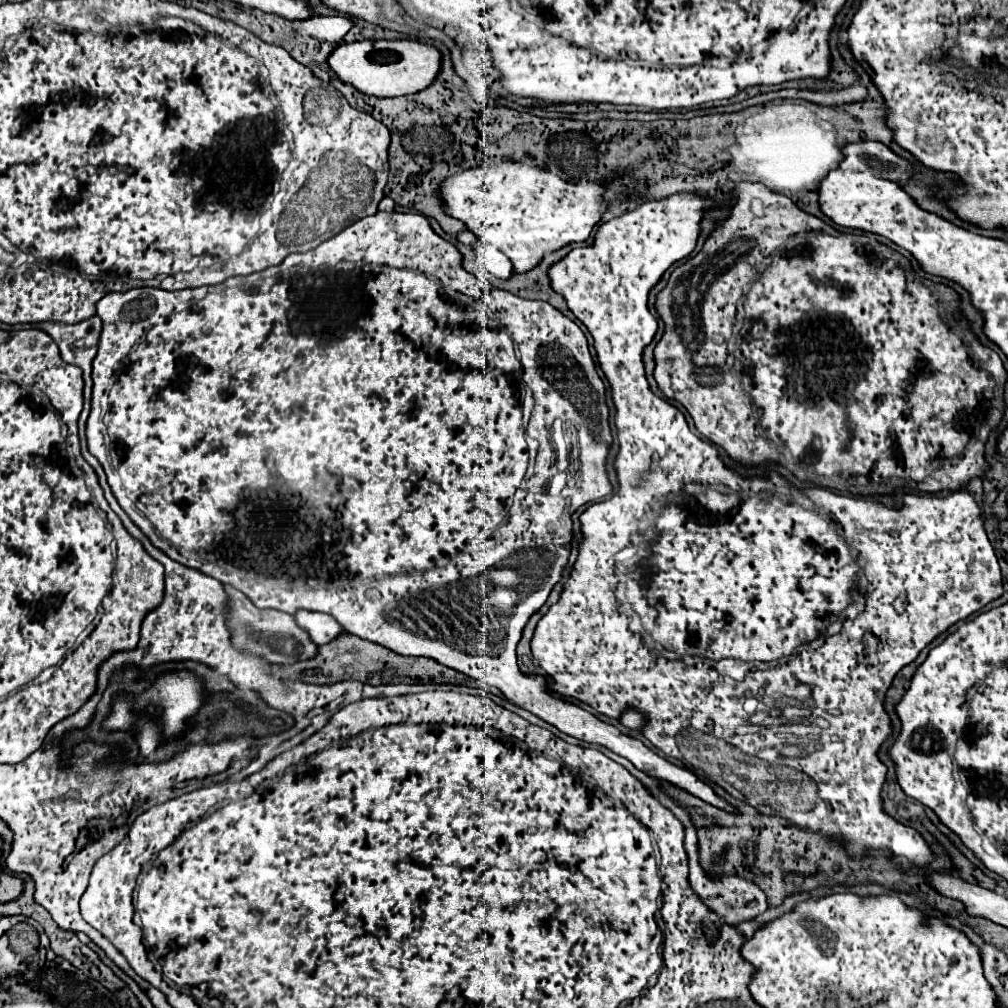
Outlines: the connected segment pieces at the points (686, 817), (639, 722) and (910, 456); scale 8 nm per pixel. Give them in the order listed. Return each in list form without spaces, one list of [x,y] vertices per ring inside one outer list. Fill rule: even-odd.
[[[669,797],[667,803],[669,803],[667,807],[669,807],[669,809],[681,819],[681,823],[685,825],[685,831],[687,831],[687,835],[685,835],[685,849],[687,849],[687,855],[689,855],[689,869],[691,869],[691,873],[689,873],[689,883],[691,883],[693,891],[703,899],[703,903],[705,903],[709,909],[713,909],[715,913],[719,913],[727,923],[733,923],[733,925],[737,925],[737,923],[741,923],[741,921],[747,921],[747,919],[753,919],[755,915],[763,913],[763,911],[769,907],[769,905],[767,905],[767,895],[765,895],[755,883],[751,883],[751,881],[747,881],[747,879],[741,879],[741,877],[737,877],[737,875],[721,875],[719,879],[711,879],[711,877],[707,875],[707,871],[699,865],[699,839],[697,839],[697,829],[695,829],[695,823],[693,823],[689,811],[687,811],[683,805],[679,805],[677,801],[673,801],[671,797]]]
[[[627,709],[625,713],[623,713],[623,717],[621,717],[621,723],[625,725],[625,727],[629,727],[629,729],[641,729],[643,727],[643,717],[637,713],[637,711],[633,711],[633,709]]]
[[[739,183],[733,191],[733,201],[735,207],[731,209],[731,217],[711,233],[701,253],[671,273],[667,287],[657,295],[655,305],[665,321],[663,339],[655,347],[655,381],[669,399],[679,401],[689,411],[697,431],[723,447],[731,459],[745,465],[775,461],[795,473],[801,481],[851,495],[877,493],[871,491],[871,485],[887,485],[893,479],[915,481],[919,483],[919,491],[925,493],[937,493],[941,489],[957,491],[967,485],[971,477],[983,475],[989,469],[983,457],[985,441],[1003,415],[1003,403],[999,403],[999,399],[995,401],[995,385],[997,391],[1001,391],[1005,385],[1005,371],[993,377],[987,371],[973,367],[969,347],[963,345],[959,335],[955,335],[939,315],[941,301],[937,293],[913,281],[915,273],[911,263],[901,253],[891,253],[887,247],[883,249],[883,259],[869,259],[867,247],[859,247],[855,235],[831,229],[831,225],[819,217],[801,211],[789,197],[773,193],[761,183]],[[797,403],[803,405],[805,411],[797,411]]]

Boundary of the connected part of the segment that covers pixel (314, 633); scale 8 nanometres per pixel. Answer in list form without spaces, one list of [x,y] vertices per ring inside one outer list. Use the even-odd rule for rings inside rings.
[[[297,611],[295,621],[299,627],[303,627],[311,639],[317,645],[325,645],[331,643],[333,639],[337,639],[339,635],[345,633],[345,629],[331,617],[325,613],[315,613],[315,611]]]

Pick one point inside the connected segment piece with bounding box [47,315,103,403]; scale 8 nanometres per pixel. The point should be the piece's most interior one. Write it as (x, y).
(78, 343)

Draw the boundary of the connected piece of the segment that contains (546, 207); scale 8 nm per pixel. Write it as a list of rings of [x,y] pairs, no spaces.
[[[531,157],[501,163],[485,161],[473,169],[449,175],[439,185],[437,197],[445,213],[459,219],[467,231],[473,231],[479,243],[503,251],[513,263],[513,273],[525,273],[535,269],[545,255],[565,245],[589,241],[593,227],[607,211],[603,203],[607,183],[619,177],[623,173],[589,183],[569,183]]]

